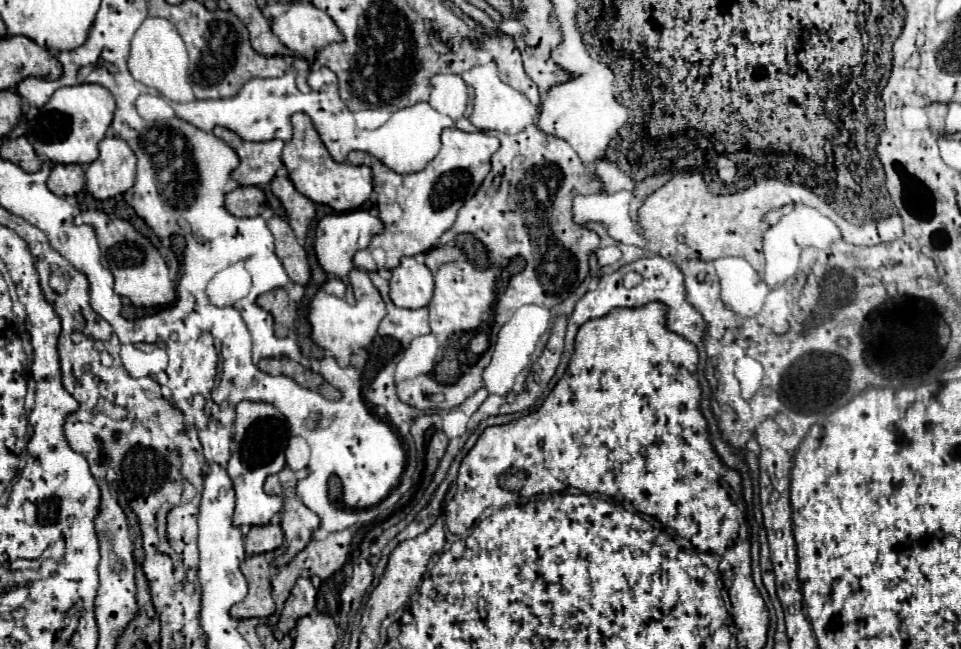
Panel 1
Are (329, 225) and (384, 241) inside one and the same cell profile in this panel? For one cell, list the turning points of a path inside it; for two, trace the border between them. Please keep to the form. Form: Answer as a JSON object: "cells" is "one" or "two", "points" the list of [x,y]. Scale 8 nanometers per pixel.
{"cells":"two","points":[[355,269],[353,257],[356,255],[356,252],[368,248],[372,238],[381,234],[384,229],[383,222],[377,215]]}

